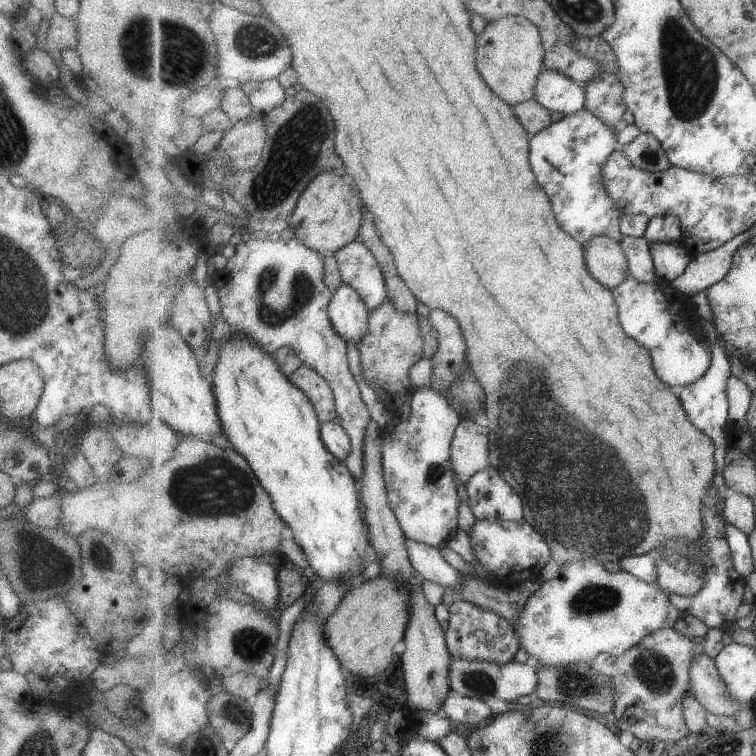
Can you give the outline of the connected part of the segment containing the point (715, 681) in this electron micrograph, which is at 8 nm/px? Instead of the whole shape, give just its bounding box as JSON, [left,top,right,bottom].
[691,653,739,718]

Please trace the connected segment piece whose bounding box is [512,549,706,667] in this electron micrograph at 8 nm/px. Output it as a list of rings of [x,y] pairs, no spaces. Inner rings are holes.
[[[663,549],[658,561],[660,578],[655,583],[639,579],[626,571],[609,572],[597,560],[585,560],[560,565],[560,574],[554,580],[544,582],[535,595],[527,602],[520,612],[520,617],[512,622],[515,635],[519,638],[520,648],[525,649],[531,662],[538,667],[559,667],[574,663],[591,665],[602,653],[611,654],[617,659],[625,657],[629,650],[636,648],[647,636],[671,626],[683,615],[672,603],[671,596],[694,596],[705,585],[706,577],[701,565],[693,564],[692,560],[675,556],[667,556]]]

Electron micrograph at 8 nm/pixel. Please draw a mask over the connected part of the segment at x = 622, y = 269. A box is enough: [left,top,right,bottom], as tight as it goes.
[585,235,630,290]

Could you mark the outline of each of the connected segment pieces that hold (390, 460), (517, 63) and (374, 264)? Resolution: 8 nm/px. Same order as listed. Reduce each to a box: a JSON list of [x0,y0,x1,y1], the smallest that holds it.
[[383,387,463,547],[478,15,546,106],[335,242,388,312]]

